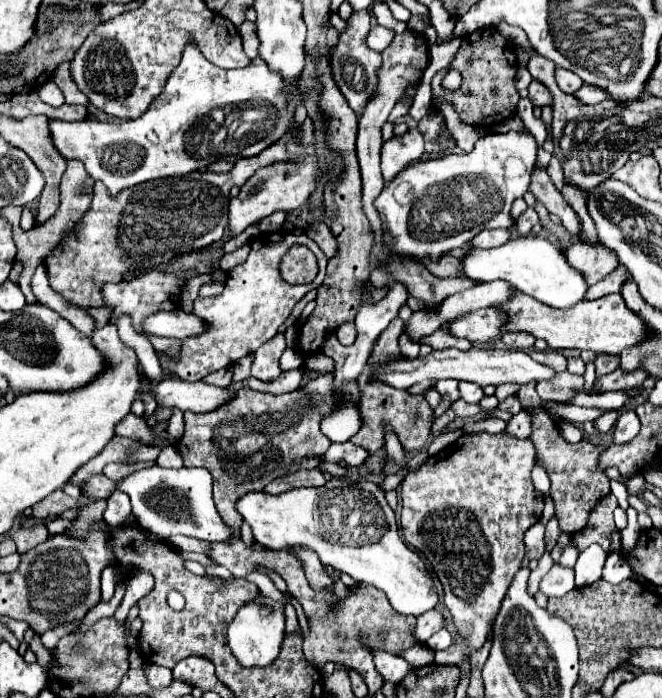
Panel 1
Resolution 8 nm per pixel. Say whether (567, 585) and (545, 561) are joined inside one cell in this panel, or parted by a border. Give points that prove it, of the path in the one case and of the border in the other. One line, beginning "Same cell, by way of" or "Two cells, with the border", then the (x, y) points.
Two cells, with the border (539, 589), (540, 581), (548, 574), (548, 571), (554, 566), (555, 563)

